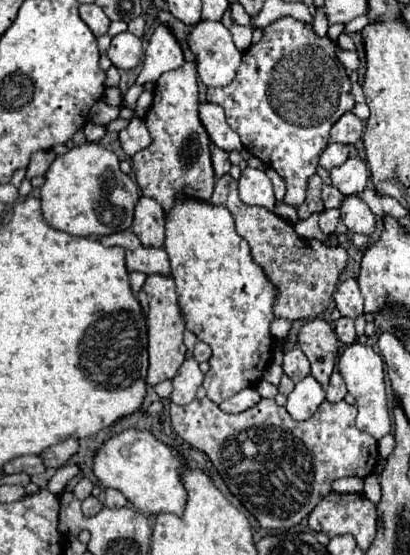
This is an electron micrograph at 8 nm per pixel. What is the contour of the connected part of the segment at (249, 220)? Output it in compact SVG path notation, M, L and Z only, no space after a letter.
M223 175L215 181L215 191L209 201L219 203L231 211L237 233L251 247L251 257L255 259L255 263L259 263L259 267L263 267L267 279L277 289L273 305L275 317L287 321L313 319L325 311L325 307L333 299L339 275L347 263L347 251L343 247L327 247L317 239L301 239L297 233L293 233L293 227L285 219L263 207L241 203L241 199L237 197L237 181L231 175Z

